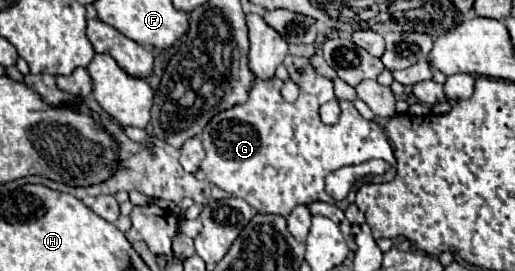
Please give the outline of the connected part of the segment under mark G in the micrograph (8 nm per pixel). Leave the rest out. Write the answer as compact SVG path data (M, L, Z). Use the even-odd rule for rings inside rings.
M286 56L284 58L284 66L288 68L290 80L296 82L300 86L300 96L296 102L284 102L280 96L280 88L282 88L282 80L280 78L272 78L272 80L254 80L254 86L248 92L248 100L244 104L232 106L230 110L218 112L208 126L202 132L202 144L206 150L206 158L200 166L200 170L206 174L206 180L212 182L214 186L222 188L224 192L238 196L242 200L246 200L254 210L258 210L260 214L278 214L278 216L288 216L292 212L294 206L298 204L310 204L316 200L328 202L328 204L336 204L338 208L346 210L346 206L350 204L350 200L338 202L332 196L326 194L324 190L324 178L332 172L338 170L342 166L350 166L350 164L362 164L366 160L372 158L382 158L386 160L392 168L384 174L384 176L376 176L376 180L372 182L390 182L396 176L396 158L392 152L392 146L384 134L384 130L370 120L364 120L358 110L354 108L352 102L340 102L340 120L334 126L326 126L320 120L318 108L330 100L334 100L334 84L332 80L318 76L316 70L310 66L308 58L298 58L298 56ZM298 68L304 70L304 74L298 74Z

